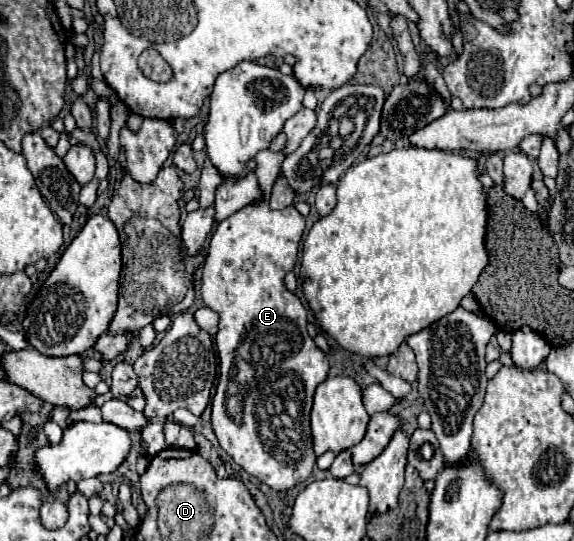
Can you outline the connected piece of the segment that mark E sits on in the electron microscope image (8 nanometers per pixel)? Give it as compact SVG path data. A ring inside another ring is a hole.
M302 107L302 109L300 109L294 117L290 117L290 119L286 121L286 125L284 125L284 133L288 135L286 151L284 151L282 155L274 155L272 151L260 151L260 153L256 155L258 167L256 167L254 173L256 173L256 177L258 177L258 187L260 187L260 191L262 191L262 199L256 201L256 203L252 203L252 205L242 207L240 211L236 211L236 213L230 215L228 219L220 221L220 227L214 231L212 241L210 241L210 247L208 247L208 255L206 255L206 261L204 261L204 273L202 273L202 287L200 287L200 295L202 295L204 303L206 303L212 311L216 311L216 313L220 315L218 333L214 335L216 347L218 347L218 359L220 359L220 379L218 379L218 385L216 385L216 393L214 393L214 397L212 397L212 417L210 417L212 429L214 429L214 433L216 433L216 437L218 437L220 447L222 447L222 449L224 449L224 451L226 451L244 471L248 471L250 475L258 477L262 483L270 485L270 487L276 489L276 491L286 491L286 489L294 487L296 483L306 481L306 479L310 477L310 473L312 473L312 467L316 465L316 455L314 455L314 449L312 449L312 435L310 435L310 409L312 409L314 389L316 389L318 383L322 383L322 381L326 379L326 375L328 375L328 361L326 361L326 355L324 355L324 353L314 345L314 341L308 337L308 331L306 331L306 309L304 309L304 305L300 303L300 299L284 287L284 275L286 275L288 271L292 271L292 267L294 267L294 263L296 263L298 243L300 243L302 231L304 231L304 215L300 215L300 213L296 211L294 205L284 207L284 209L270 209L270 205L268 205L268 201L270 201L270 191L272 191L272 185L274 185L274 181L276 181L276 177L278 177L282 159L302 143L302 139L314 129L314 123L316 123L316 113L310 111L310 109L306 109L306 107ZM246 261L252 263L250 271L244 271L244 263L246 263Z

